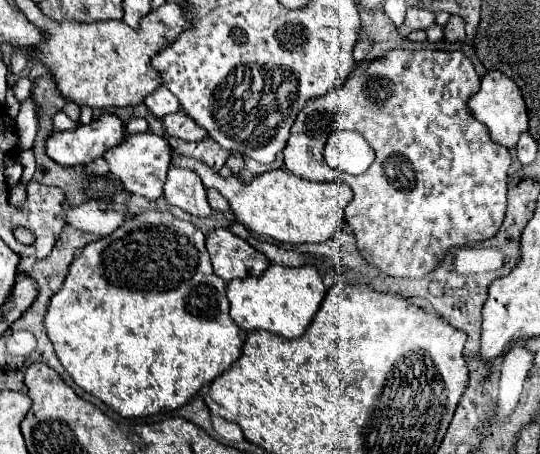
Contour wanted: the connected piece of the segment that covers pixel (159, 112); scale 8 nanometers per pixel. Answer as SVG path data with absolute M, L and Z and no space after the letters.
M160 86L152 94L148 94L144 98L144 104L156 118L164 118L166 114L180 110L180 102L174 98L174 94L170 94L170 90L166 90L166 86Z

